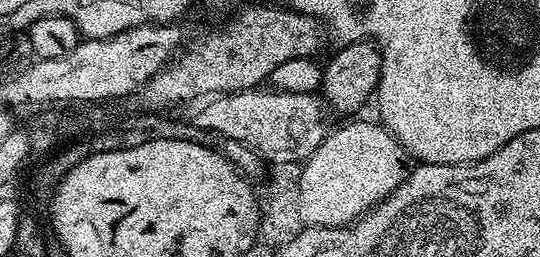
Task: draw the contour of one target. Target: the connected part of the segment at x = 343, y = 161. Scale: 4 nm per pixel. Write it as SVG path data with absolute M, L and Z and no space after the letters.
M360 119L349 120L352 122L341 129L333 128L312 156L303 162L303 215L313 225L351 225L353 221L363 217L373 205L385 201L410 172L406 150L394 134L389 133L383 124L375 120L356 120Z

